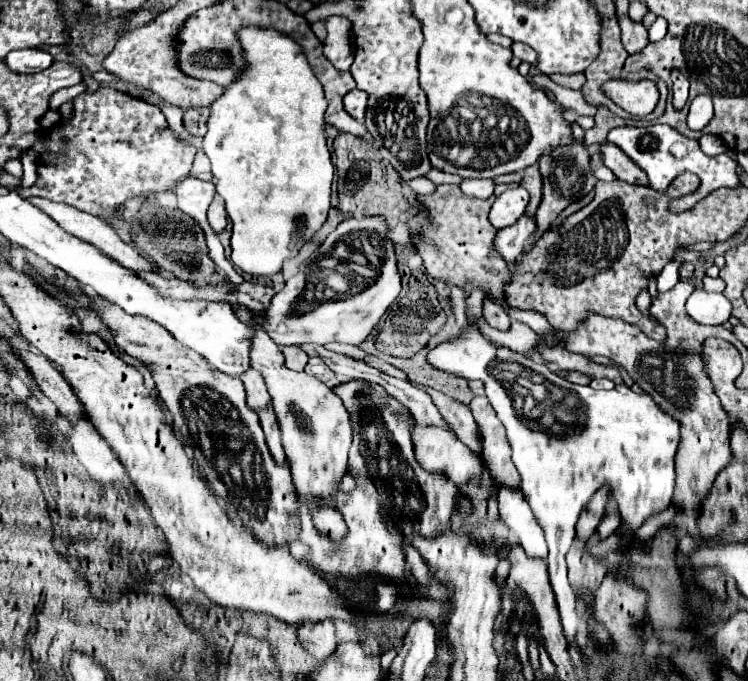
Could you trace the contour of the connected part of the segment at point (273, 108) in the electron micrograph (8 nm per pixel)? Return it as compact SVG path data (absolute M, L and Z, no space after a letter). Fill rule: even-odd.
M242 26L236 34L238 34L238 42L242 46L244 68L240 70L238 80L232 82L232 86L228 86L224 90L224 94L220 98L216 98L216 102L212 102L210 118L206 122L208 132L202 138L202 150L212 162L212 174L214 174L214 182L216 182L216 192L224 198L228 216L230 216L230 220L234 224L234 228L232 228L232 264L238 266L240 270L248 272L248 274L270 276L270 274L280 272L284 260L294 258L298 254L298 250L322 228L322 224L326 222L326 216L328 216L328 210L330 210L330 186L332 186L334 168L332 168L332 162L330 162L330 152L328 152L326 134L324 134L326 98L324 98L322 84L314 76L314 72L312 72L312 68L310 68L310 64L308 64L308 60L304 56L304 50L302 50L302 46L298 42L294 42L286 34L278 34L278 30L274 30L274 28Z

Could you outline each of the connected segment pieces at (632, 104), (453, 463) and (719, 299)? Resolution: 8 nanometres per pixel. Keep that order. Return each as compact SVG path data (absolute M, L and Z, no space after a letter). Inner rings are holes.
M608 80L602 86L602 92L620 108L630 112L632 116L646 116L654 110L660 92L654 80Z
M414 422L414 426L412 426L412 444L414 444L416 460L424 470L432 470L434 474L442 474L444 478L448 478L456 486L466 482L468 478L474 478L476 474L480 474L478 458L470 452L470 448L464 442L458 440L458 436L454 432L450 432L446 428L420 426L418 422Z
M696 290L688 298L688 314L698 324L724 324L730 318L732 304L724 294L710 294L706 290Z

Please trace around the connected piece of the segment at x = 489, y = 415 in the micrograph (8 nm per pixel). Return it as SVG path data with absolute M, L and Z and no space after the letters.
M486 396L474 398L470 404L470 410L476 418L480 436L482 436L482 454L486 468L490 470L492 478L502 486L520 486L520 476L516 474L516 466L510 458L510 446L504 436L504 426L496 418L496 412L492 410Z

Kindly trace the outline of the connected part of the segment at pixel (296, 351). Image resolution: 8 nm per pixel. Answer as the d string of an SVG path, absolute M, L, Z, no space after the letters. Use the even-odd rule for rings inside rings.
M288 346L288 348L282 348L284 352L285 365L297 372L302 372L308 362L308 354L300 348L300 346Z

